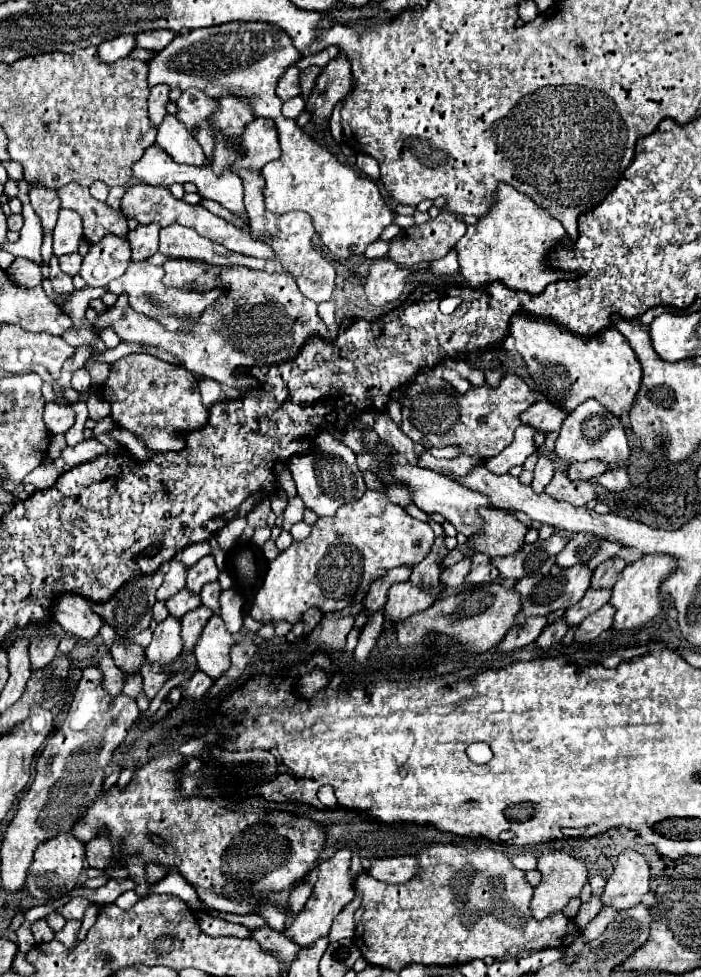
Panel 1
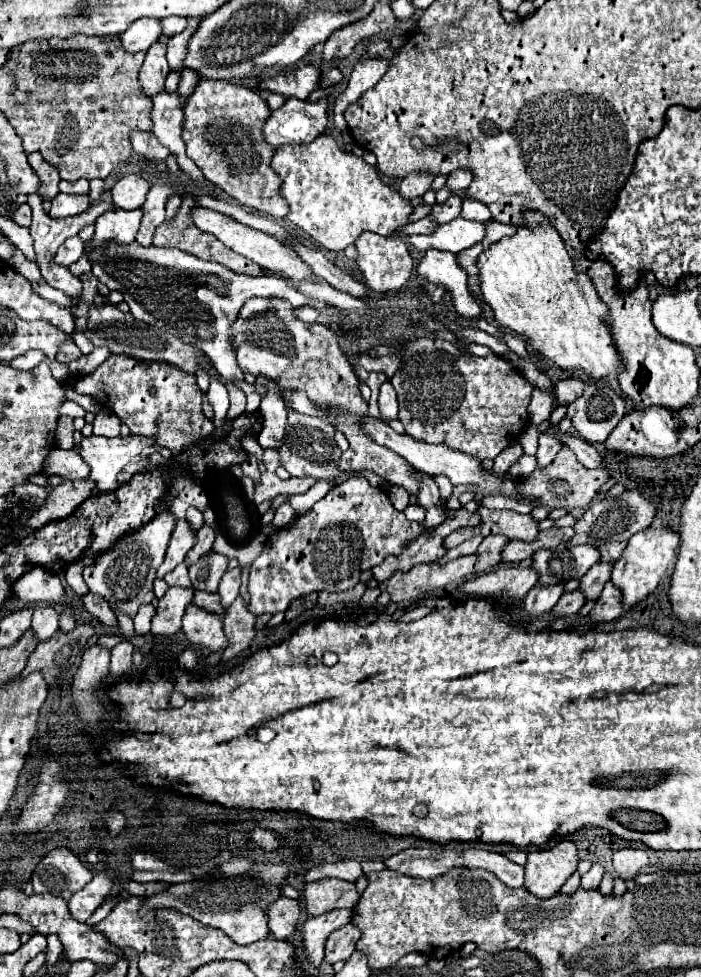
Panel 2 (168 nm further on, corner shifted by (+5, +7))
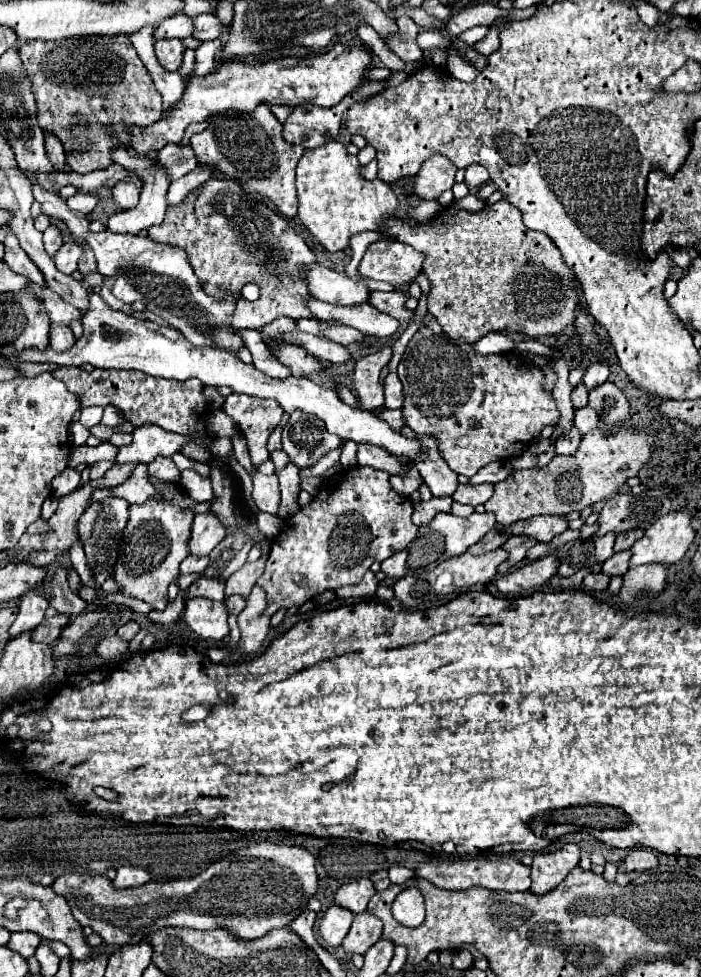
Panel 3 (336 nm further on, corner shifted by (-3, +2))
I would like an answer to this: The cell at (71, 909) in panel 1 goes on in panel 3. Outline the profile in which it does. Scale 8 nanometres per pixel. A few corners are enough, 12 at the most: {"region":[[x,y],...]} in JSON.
{"region":[[120,867],[114,885],[138,887],[152,877],[140,867]]}

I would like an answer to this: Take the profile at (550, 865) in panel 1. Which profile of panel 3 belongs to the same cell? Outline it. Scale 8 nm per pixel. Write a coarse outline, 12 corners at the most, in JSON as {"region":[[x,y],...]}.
{"region":[[578,845],[538,853],[532,863],[536,895],[552,891],[578,865]]}

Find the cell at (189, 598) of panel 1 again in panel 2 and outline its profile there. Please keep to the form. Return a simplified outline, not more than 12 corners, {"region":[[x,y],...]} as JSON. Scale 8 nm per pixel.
{"region":[[182,562],[178,570],[164,576],[172,586],[192,588],[188,580],[188,566]]}

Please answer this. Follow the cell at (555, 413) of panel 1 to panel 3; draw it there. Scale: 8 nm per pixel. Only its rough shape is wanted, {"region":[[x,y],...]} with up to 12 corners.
{"region":[[592,363],[586,369],[584,385],[594,389],[610,375],[606,363]]}

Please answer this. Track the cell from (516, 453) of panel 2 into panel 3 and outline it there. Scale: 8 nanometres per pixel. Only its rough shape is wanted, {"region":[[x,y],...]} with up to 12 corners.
{"region":[[492,483],[458,485],[452,495],[464,505],[482,505],[494,493]]}

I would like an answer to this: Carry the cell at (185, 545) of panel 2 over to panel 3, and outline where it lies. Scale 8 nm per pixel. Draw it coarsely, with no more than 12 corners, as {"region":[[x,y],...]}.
{"region":[[208,511],[194,517],[190,555],[208,555],[224,525]]}

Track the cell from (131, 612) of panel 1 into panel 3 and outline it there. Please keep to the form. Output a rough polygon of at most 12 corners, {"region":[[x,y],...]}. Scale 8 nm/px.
{"region":[[156,477],[130,505],[114,579],[162,611],[196,501]]}

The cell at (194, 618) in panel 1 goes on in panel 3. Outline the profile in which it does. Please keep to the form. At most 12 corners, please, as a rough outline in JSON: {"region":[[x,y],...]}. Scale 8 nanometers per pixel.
{"region":[[240,595],[224,599],[228,613],[238,615],[246,607]]}

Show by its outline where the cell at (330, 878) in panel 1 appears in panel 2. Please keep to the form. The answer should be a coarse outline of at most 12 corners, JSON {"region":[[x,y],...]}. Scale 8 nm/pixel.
{"region":[[322,878],[304,886],[308,916],[352,910],[352,882]]}

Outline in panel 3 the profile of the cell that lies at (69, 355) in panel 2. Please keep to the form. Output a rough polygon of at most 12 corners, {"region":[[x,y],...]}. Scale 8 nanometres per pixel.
{"region":[[52,325],[50,347],[66,351],[76,343],[68,325]]}

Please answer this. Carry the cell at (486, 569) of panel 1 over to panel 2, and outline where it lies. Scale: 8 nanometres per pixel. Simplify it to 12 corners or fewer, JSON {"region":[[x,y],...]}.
{"region":[[484,538],[474,572],[486,572],[502,562],[500,550],[508,538]]}

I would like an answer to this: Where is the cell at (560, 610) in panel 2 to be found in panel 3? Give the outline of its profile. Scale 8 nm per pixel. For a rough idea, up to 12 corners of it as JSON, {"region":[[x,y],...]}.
{"region":[[588,573],[582,589],[604,591],[610,583],[606,573]]}

